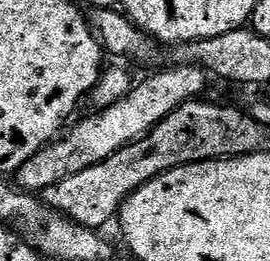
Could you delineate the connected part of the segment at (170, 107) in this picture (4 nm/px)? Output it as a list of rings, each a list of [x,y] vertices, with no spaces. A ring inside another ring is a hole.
[[[197,64],[166,66],[158,71],[162,70],[163,72],[158,72],[139,84],[137,81],[130,93],[113,108],[95,111],[95,116],[80,121],[74,129],[71,127],[61,138],[28,158],[28,162],[24,162],[24,166],[16,173],[17,187],[38,194],[43,188],[64,178],[72,178],[72,174],[80,174],[80,170],[88,170],[88,166],[96,166],[104,162],[104,158],[116,154],[116,150],[144,138],[164,118],[168,118],[168,114],[172,114],[189,100],[199,99],[205,93],[202,91],[206,88],[208,73]]]

